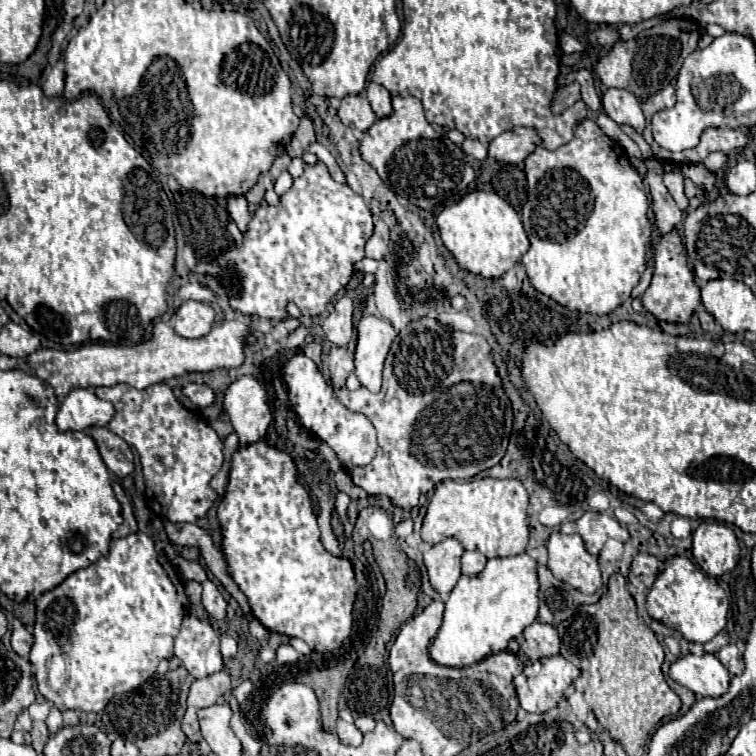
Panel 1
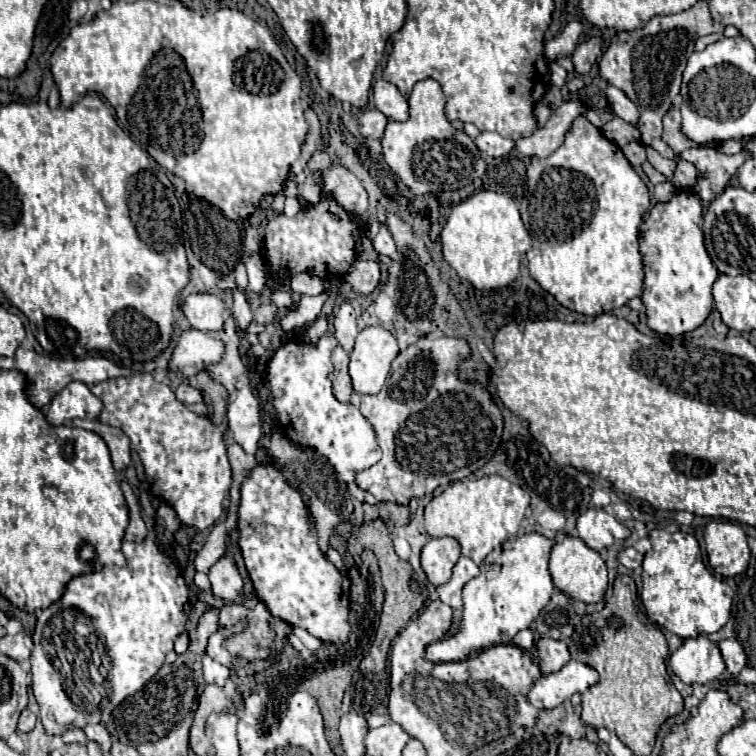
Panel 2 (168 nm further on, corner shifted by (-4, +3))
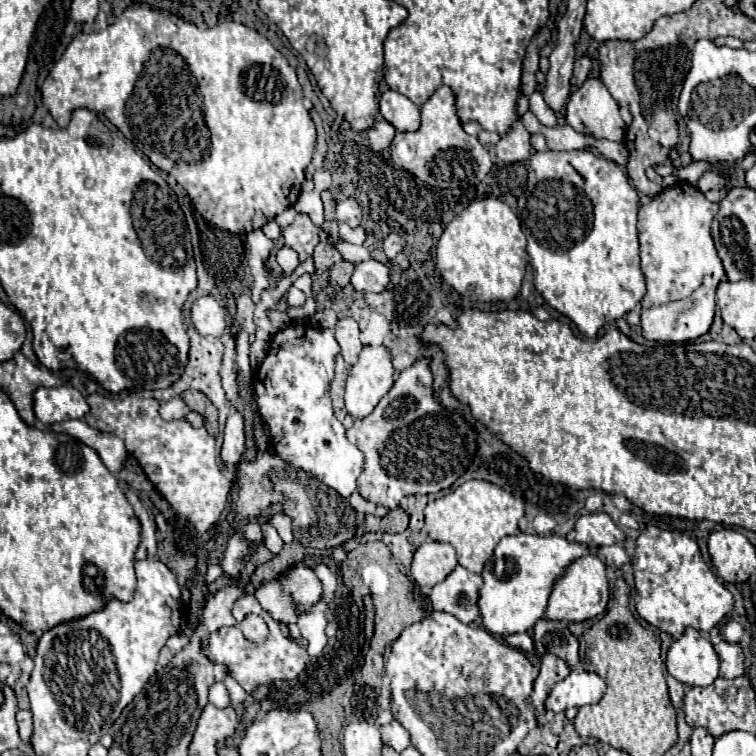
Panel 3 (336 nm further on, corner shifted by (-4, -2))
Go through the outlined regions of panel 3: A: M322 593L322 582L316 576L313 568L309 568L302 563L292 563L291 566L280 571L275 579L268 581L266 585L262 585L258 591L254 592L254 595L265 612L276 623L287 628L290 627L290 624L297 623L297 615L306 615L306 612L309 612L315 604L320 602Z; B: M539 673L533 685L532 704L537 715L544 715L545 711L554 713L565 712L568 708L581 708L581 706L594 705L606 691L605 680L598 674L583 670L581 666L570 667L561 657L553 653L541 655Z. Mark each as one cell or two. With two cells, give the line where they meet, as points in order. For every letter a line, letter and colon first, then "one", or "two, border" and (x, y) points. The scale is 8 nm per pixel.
A: two, border (276, 578), (278, 586), (289, 597), (293, 610), (297, 614)
B: two, border (573, 667), (549, 690), (543, 702), (545, 710)

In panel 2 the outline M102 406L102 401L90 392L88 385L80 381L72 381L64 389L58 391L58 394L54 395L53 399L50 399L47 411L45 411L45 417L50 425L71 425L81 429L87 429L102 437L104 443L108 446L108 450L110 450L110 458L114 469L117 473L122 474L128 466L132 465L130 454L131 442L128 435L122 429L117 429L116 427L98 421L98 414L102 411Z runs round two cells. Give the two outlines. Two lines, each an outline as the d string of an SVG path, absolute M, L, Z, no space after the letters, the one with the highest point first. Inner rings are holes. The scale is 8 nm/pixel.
M72 381L50 399L45 417L53 426L69 425L69 421L77 418L98 420L102 406L102 401L90 392L88 385Z
M72 419L72 421L69 421L69 425L87 429L102 437L104 443L108 446L108 450L110 450L112 465L117 473L124 473L125 469L132 465L130 454L131 442L128 435L122 429L117 429L97 419Z

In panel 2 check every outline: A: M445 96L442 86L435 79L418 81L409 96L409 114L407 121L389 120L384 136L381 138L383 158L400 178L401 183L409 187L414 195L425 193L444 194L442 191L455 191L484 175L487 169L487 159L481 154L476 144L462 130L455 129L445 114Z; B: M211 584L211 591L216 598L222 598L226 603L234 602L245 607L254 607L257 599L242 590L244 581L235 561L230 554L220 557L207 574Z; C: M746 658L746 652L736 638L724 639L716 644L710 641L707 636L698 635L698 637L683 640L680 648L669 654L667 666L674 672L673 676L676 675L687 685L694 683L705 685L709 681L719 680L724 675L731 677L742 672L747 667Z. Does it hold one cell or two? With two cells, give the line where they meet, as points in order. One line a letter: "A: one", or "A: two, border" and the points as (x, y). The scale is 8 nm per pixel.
A: one
B: one
C: two, border (718, 644), (723, 659), (726, 674)

